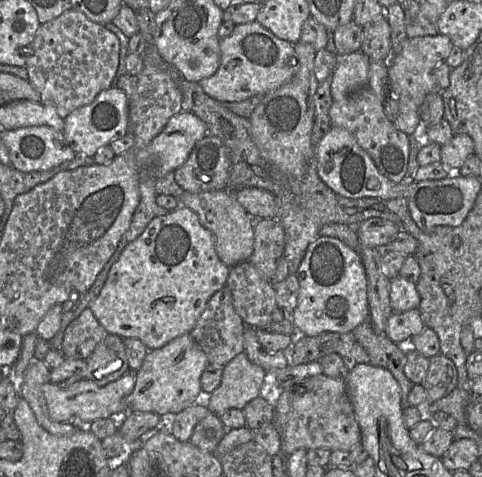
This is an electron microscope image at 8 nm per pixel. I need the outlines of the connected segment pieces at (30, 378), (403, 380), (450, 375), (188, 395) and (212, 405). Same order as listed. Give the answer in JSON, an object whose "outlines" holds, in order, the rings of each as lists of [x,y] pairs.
{"outlines":[[[[33,357],[23,374],[20,385],[18,385],[18,394],[29,403],[38,423],[46,431],[53,435],[68,435],[79,427],[72,423],[54,421],[49,415],[42,392],[42,386],[50,382],[50,370],[44,360]]],[[[369,319],[359,324],[351,333],[367,352],[370,364],[392,373],[401,389],[401,407],[403,410],[409,407],[408,394],[415,385],[404,374],[406,348],[409,344],[399,345],[385,334],[377,334]]],[[[442,354],[430,358],[429,369],[422,385],[427,393],[427,404],[451,393],[458,382],[457,369],[452,360]]],[[[189,333],[177,337],[159,349],[149,350],[141,368],[137,372],[133,372],[136,381],[132,393],[126,399],[126,410],[128,412],[153,412],[162,418],[178,414],[186,407],[204,399],[200,378],[207,364],[208,360],[205,353],[199,348]]],[[[242,352],[224,366],[220,385],[205,397],[206,406],[210,413],[218,417],[228,409],[243,410],[250,401],[265,393],[268,383],[269,374],[260,366],[253,364],[245,352]]]]}

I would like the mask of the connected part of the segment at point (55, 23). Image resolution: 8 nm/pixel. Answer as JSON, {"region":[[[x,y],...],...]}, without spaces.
{"region":[[[73,8],[59,17],[43,23],[38,28],[29,47],[31,56],[26,56],[29,83],[40,94],[40,103],[53,107],[65,119],[72,111],[89,105],[97,95],[112,87],[120,62],[120,41],[118,37],[101,25],[89,20],[85,14]]]}

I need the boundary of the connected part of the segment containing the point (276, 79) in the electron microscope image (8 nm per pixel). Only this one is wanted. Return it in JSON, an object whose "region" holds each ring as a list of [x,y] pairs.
{"region":[[[256,20],[238,24],[228,37],[220,39],[218,70],[198,84],[208,96],[220,102],[240,102],[251,97],[262,97],[293,78],[299,65],[298,59],[297,64],[290,64],[292,57],[296,58],[293,44],[279,39]]]}

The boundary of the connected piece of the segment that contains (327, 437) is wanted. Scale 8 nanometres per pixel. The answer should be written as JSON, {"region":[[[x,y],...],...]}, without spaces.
{"region":[[[322,373],[293,386],[304,386],[305,392],[295,394],[289,391],[289,387],[277,389],[273,394],[280,449],[285,457],[298,449],[350,451],[355,445],[361,444],[360,426],[347,394],[345,379],[331,378]]]}

